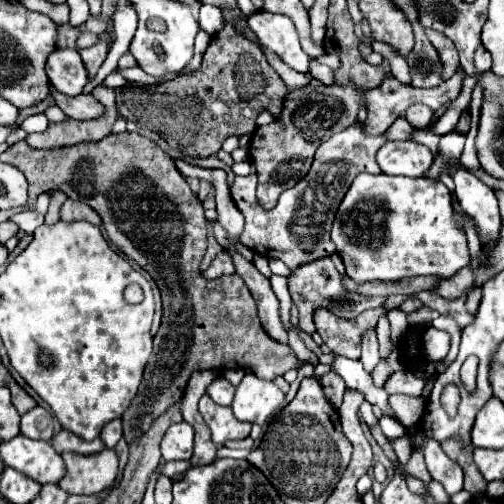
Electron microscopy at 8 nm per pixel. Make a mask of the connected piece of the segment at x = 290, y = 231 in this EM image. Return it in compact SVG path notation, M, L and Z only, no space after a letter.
M355 122L343 132L331 136L317 150L317 158L313 160L309 174L303 180L299 180L293 188L285 190L273 210L265 210L257 202L257 174L237 176L231 186L231 196L245 216L241 244L255 250L261 256L279 258L289 268L297 268L299 264L305 264L307 260L317 260L319 256L331 256L335 252L335 244L329 236L329 230L339 208L339 202L343 200L347 188L359 172L381 172L375 162L375 152L385 144L385 140L387 134L373 136L365 130L363 122Z

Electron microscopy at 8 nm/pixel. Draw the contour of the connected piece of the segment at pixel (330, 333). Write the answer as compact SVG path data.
M317 308L313 312L313 320L315 320L317 332L321 334L323 342L329 346L329 350L333 354L341 354L341 356L357 360L361 356L361 346L359 346L361 334L367 328L373 328L377 324L379 316L385 312L387 310L383 310L383 308L365 310L361 316L347 320L347 318L335 316L327 308Z

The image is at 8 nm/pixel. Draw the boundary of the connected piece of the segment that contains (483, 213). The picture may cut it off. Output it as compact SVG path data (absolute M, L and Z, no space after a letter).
M459 168L453 174L453 182L455 182L455 196L463 212L473 216L479 228L481 244L497 240L501 230L501 216L495 192L467 168Z

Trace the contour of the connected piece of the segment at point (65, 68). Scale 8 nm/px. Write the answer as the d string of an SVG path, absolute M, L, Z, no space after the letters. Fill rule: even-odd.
M55 48L47 58L49 82L63 94L75 96L83 92L89 76L83 68L83 60L73 48Z

